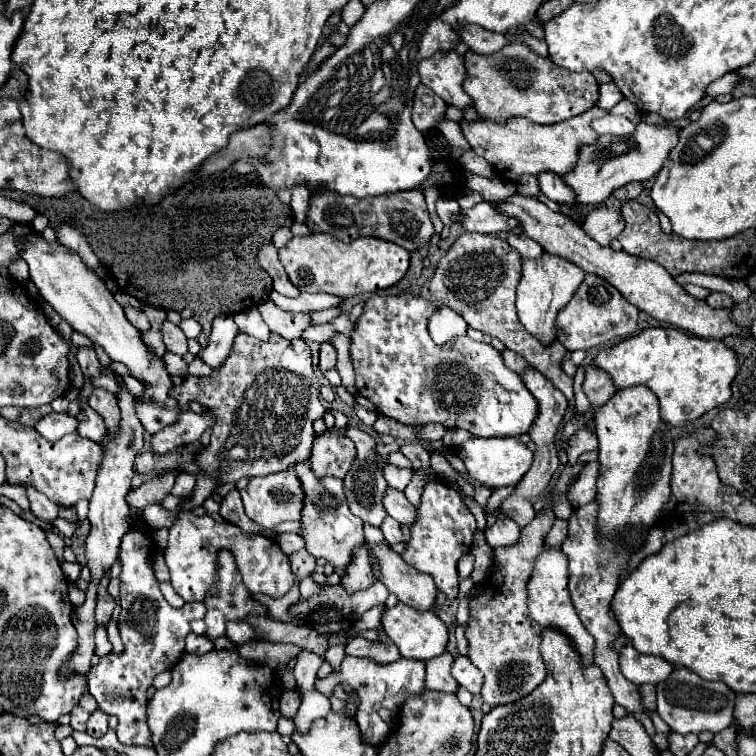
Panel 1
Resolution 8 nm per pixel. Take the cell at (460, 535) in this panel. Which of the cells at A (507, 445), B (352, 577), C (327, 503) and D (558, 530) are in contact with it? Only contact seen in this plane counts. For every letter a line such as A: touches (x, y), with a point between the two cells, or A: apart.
A: apart
B: apart
C: apart
D: apart

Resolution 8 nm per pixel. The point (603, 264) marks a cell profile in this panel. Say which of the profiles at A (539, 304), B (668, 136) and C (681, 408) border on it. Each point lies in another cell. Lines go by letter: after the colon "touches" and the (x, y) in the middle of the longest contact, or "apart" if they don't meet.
A: touches (567, 259)
B: touches (565, 214)
C: touches (694, 334)

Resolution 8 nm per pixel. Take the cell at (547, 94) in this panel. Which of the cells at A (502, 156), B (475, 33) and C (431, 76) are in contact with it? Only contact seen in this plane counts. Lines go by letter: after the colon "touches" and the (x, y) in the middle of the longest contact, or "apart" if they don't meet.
A: touches (537, 122)
B: touches (487, 54)
C: touches (463, 80)

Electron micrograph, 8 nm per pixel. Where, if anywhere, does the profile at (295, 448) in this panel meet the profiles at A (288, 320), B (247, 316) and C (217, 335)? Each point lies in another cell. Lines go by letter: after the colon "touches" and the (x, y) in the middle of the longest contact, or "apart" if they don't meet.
A: touches (284, 337)
B: touches (255, 336)
C: touches (229, 353)

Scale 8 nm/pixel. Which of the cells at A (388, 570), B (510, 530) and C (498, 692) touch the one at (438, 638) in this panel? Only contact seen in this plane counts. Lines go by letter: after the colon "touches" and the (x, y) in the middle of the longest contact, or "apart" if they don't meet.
A: touches (415, 608)
B: apart
C: apart

